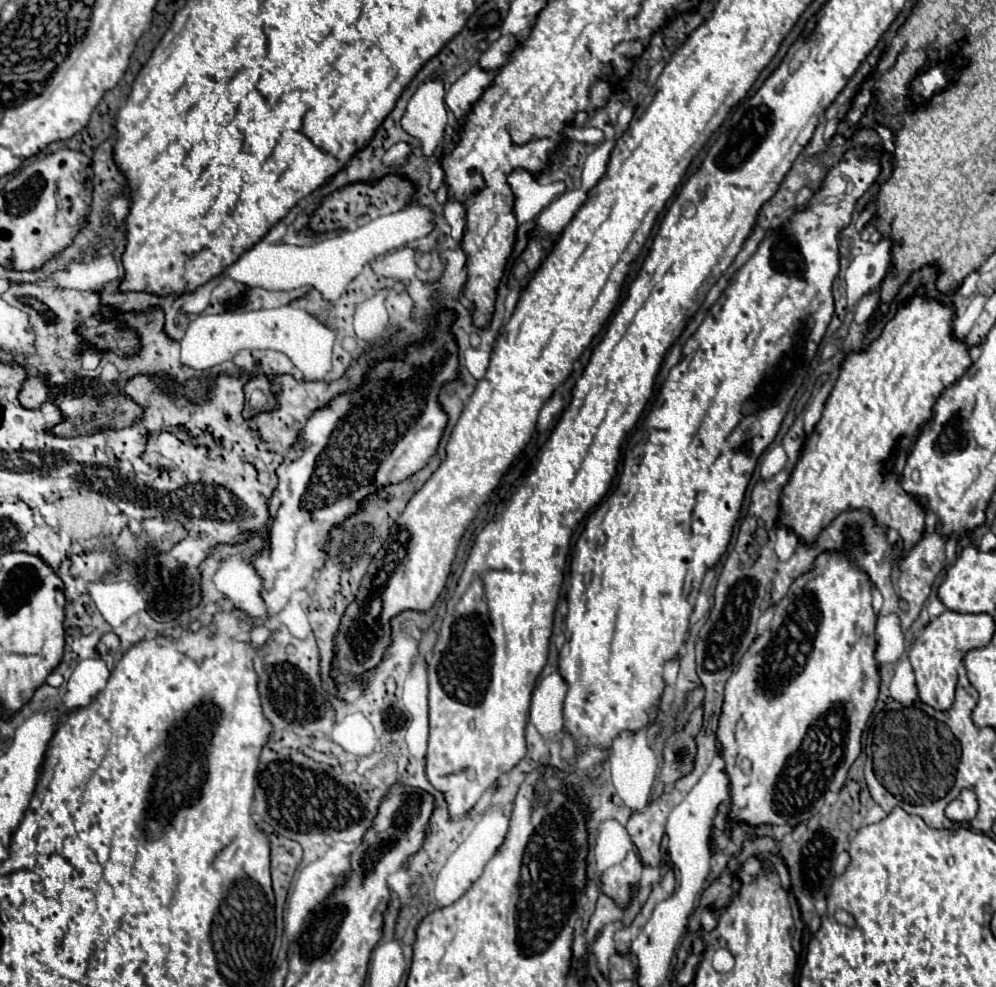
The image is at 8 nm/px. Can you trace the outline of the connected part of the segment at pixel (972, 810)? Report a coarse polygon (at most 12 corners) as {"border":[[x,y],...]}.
{"border":[[964,789],[948,807],[954,823],[970,823],[978,801],[974,791]]}

